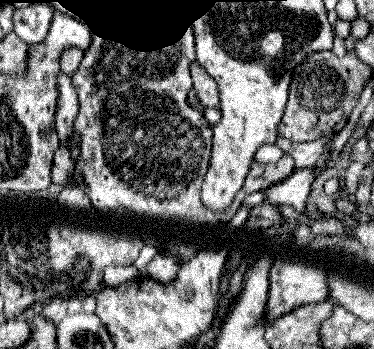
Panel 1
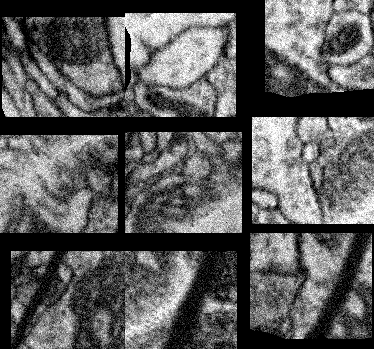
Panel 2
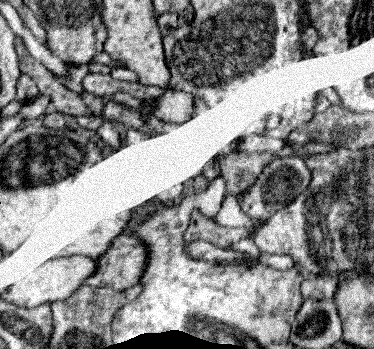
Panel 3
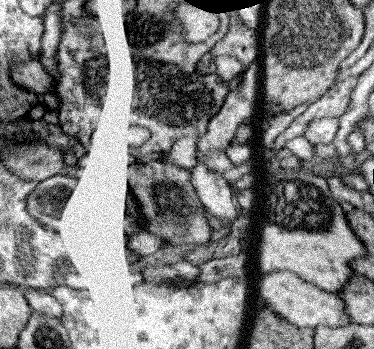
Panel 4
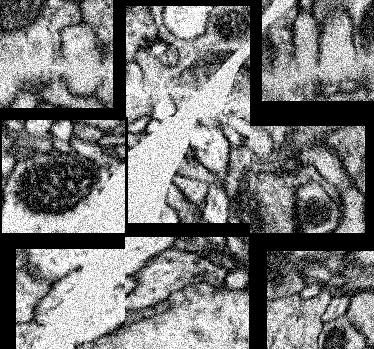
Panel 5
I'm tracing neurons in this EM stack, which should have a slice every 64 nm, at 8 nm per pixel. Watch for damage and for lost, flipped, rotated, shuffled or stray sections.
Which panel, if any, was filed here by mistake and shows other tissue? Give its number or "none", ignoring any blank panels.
none

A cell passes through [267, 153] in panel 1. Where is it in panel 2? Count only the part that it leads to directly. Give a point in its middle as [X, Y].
[260, 197]

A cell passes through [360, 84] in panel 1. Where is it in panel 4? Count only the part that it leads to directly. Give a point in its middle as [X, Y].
[313, 29]

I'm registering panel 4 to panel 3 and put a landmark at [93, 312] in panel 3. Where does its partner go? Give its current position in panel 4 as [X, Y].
[265, 338]

